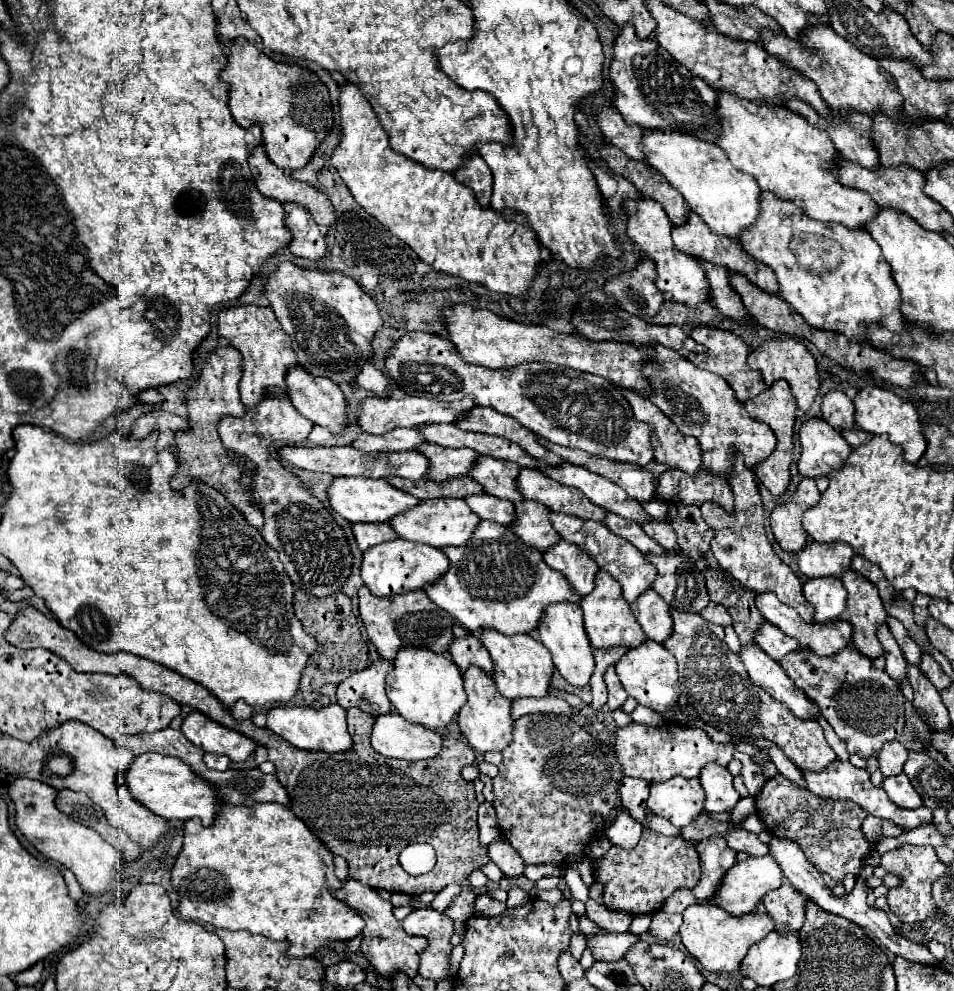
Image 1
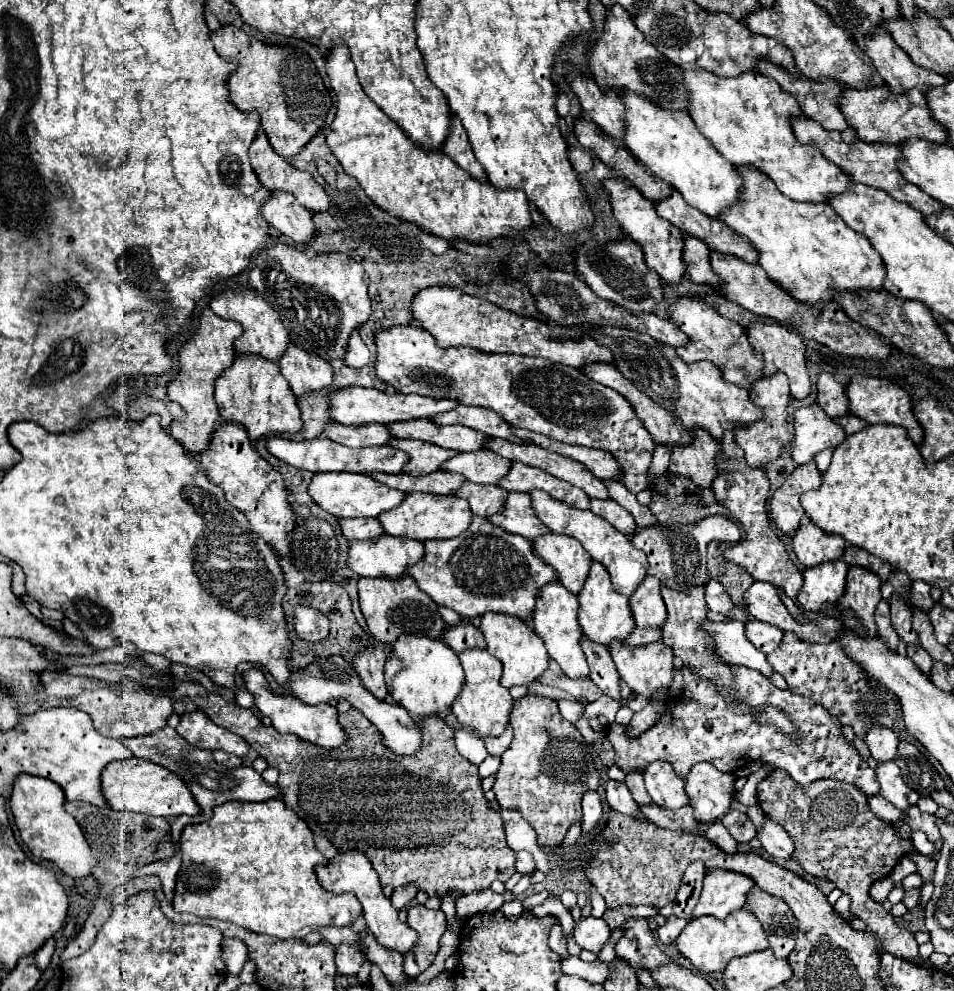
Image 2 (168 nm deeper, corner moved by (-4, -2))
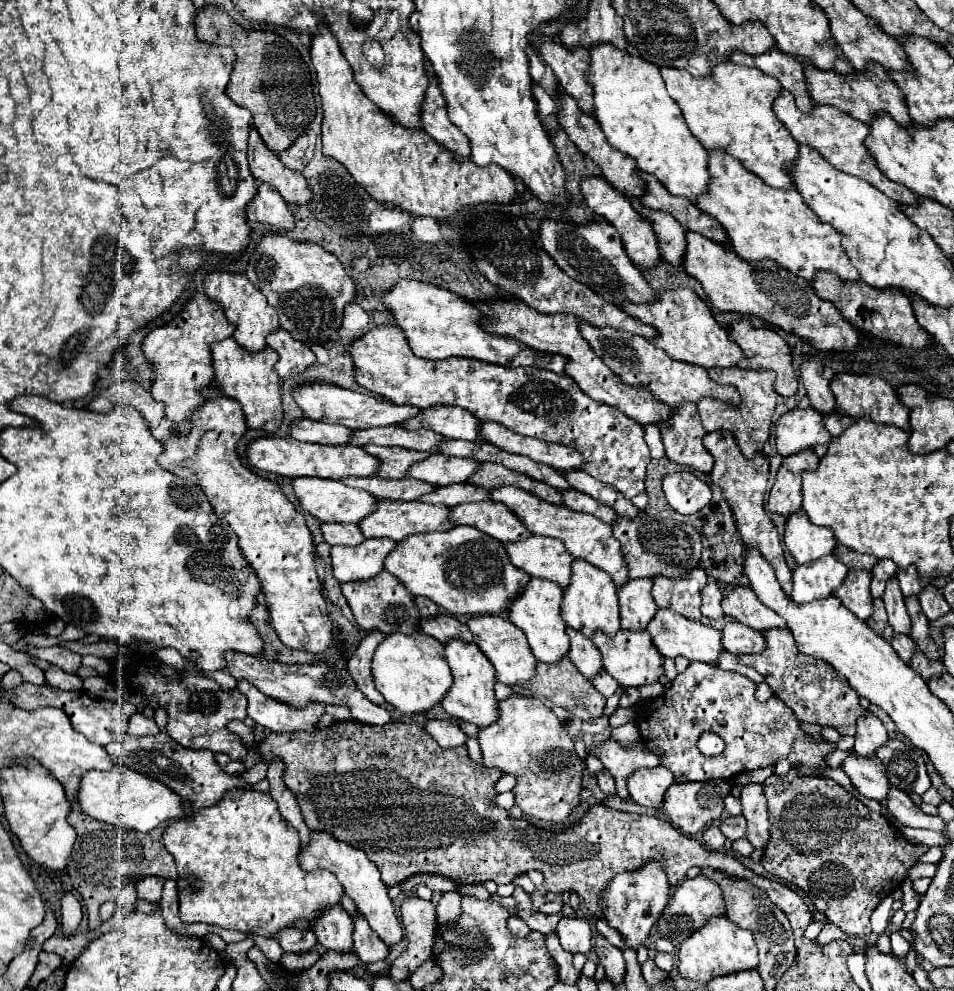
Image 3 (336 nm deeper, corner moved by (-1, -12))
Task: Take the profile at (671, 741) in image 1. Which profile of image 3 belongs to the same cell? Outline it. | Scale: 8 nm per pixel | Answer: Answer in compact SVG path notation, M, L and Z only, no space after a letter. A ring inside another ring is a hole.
M693 661L685 673L679 673L671 689L661 697L635 703L635 721L645 745L649 749L659 747L663 751L661 765L671 769L675 775L675 781L681 781L681 783L707 781L707 779L733 779L743 771L773 765L781 757L787 757L793 767L801 769L801 773L817 775L817 767L825 767L825 755L835 751L833 743L815 743L807 733L803 733L797 717L793 717L793 711L777 697L771 697L769 701L759 703L755 699L755 683L749 677L735 671L715 669L701 661ZM707 731L719 735L725 741L725 749L721 755L707 757L697 749L699 737Z

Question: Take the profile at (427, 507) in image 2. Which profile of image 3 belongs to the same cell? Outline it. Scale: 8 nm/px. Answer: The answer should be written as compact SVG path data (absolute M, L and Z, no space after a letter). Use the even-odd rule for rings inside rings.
M385 499L385 501L377 503L373 513L369 513L365 519L361 519L359 529L367 539L387 537L393 541L401 541L415 533L433 533L433 531L453 529L453 525L447 519L447 511L449 511L449 507L445 507L445 505L427 505L421 501L389 501L389 499Z

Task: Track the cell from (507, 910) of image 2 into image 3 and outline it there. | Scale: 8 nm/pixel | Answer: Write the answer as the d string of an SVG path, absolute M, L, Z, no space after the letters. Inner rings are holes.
M511 917L511 919L509 919L509 931L511 931L513 935L517 935L517 937L527 937L531 929L527 927L527 923L525 923L523 919Z

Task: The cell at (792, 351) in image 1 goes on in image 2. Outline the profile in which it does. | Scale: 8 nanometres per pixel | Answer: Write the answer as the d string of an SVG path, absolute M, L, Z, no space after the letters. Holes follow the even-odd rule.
M754 323L748 327L748 339L750 339L750 345L754 347L754 351L762 351L764 375L774 375L776 371L782 371L790 379L790 391L792 391L794 399L802 401L810 395L812 383L810 383L810 375L806 369L806 345L798 333L794 333L792 329L788 329L784 325L776 325L776 323L766 323L766 325Z

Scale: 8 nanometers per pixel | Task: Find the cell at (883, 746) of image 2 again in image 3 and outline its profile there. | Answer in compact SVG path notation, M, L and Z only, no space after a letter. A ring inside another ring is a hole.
M873 713L861 715L857 719L857 733L855 733L855 753L857 755L873 755L881 745L887 743L887 731L879 717Z

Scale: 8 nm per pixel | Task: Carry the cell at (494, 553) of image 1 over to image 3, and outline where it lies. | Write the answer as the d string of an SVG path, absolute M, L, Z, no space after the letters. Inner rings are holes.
M465 525L443 533L401 539L385 559L385 569L393 573L411 595L429 597L451 615L503 615L509 611L513 597L517 597L529 581L529 575L509 561L501 541Z

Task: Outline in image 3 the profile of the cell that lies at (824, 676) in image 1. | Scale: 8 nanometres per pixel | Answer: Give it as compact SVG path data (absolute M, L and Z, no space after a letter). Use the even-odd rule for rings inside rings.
M773 627L767 629L763 637L767 643L765 649L757 655L739 655L739 663L761 673L775 697L791 707L801 723L815 723L821 727L833 727L841 735L855 735L855 719L867 711L859 705L859 695L849 687L845 677L835 673L831 665L799 653L789 629Z

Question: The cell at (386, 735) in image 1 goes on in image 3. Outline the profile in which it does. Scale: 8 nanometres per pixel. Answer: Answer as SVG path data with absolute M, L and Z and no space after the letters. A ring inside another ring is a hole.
M227 651L225 653L225 669L231 677L247 679L253 683L261 693L285 701L289 705L307 705L309 701L319 701L323 705L345 705L351 709L351 715L359 723L367 725L385 725L391 721L391 713L375 703L371 703L363 693L353 685L353 679L347 669L337 669L325 663L315 665L285 665L279 661L269 661L265 657L253 657L239 651Z

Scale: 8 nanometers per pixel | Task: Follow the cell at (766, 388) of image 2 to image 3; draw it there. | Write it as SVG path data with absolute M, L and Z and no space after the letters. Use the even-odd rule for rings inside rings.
M729 367L721 369L721 375L717 379L721 385L733 385L739 395L741 403L725 403L713 397L701 397L697 401L697 411L701 415L701 423L707 431L717 431L717 429L727 429L735 435L737 445L745 457L753 457L757 451L763 449L763 443L769 439L769 429L773 423L773 413L777 405L777 393L773 389L775 373L767 369L739 369L739 367Z

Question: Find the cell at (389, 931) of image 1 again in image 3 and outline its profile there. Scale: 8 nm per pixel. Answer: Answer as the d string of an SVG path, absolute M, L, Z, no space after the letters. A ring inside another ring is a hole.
M311 831L311 841L309 841L309 845L301 847L301 853L297 859L299 859L301 869L305 869L305 871L329 869L339 879L345 893L355 901L359 913L369 921L371 929L381 937L381 941L385 941L387 945L395 945L403 939L403 929L397 921L393 903L387 895L387 885L381 881L377 865L367 857L367 853L363 853L363 849L357 849L345 841L339 841L339 839L331 837L329 833Z

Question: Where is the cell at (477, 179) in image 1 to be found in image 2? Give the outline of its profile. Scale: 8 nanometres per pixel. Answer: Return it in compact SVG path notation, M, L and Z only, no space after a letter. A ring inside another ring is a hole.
M458 117L452 119L452 127L450 127L450 135L444 143L444 149L442 149L454 163L458 163L472 179L478 179L482 183L488 181L486 177L486 171L482 169L482 165L478 163L478 159L474 157L472 153L472 147L470 147L470 141L468 141L468 135L460 123Z

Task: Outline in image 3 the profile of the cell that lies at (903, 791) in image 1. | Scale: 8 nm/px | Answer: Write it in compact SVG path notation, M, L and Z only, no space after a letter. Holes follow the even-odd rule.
M851 751L847 759L843 759L841 769L847 773L851 783L871 799L885 799L887 797L887 775L885 775L885 765L877 757L861 757Z

